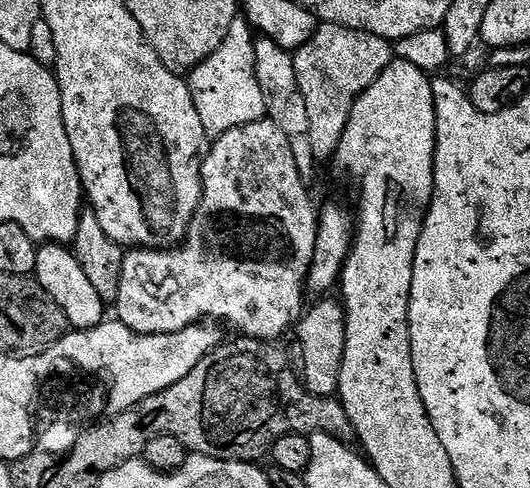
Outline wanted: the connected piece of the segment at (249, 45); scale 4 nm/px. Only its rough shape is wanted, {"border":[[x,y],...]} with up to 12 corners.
{"border":[[253,27],[187,75],[210,139],[266,117]]}

